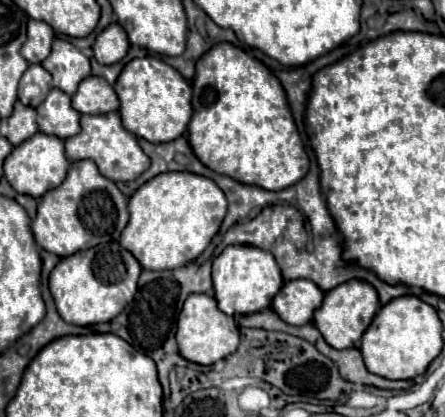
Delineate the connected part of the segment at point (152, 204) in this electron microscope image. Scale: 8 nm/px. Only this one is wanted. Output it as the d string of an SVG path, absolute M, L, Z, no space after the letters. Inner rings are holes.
M168 171L146 181L128 201L130 219L120 245L126 247L144 269L164 271L194 261L218 233L226 215L226 197L208 177L188 171Z

